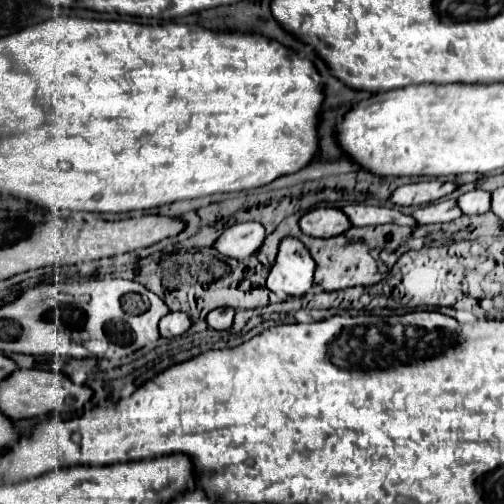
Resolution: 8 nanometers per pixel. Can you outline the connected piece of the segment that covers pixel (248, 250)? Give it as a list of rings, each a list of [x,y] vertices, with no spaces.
[[[242,222],[226,228],[218,238],[218,242],[214,244],[214,248],[224,256],[244,260],[254,252],[258,252],[258,246],[262,246],[264,240],[266,240],[266,232],[262,224]]]

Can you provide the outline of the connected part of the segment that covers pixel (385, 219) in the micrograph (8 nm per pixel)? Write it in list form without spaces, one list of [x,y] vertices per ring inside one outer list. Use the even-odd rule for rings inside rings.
[[[350,204],[342,208],[346,212],[346,216],[350,218],[350,222],[354,226],[372,226],[372,224],[402,224],[402,226],[416,226],[418,222],[414,222],[412,216],[402,214],[398,210],[392,208],[384,208],[384,206],[364,206],[364,204]]]

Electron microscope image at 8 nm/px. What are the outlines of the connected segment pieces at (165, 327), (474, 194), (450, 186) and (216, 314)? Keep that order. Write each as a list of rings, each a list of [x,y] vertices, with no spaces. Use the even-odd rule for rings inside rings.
[[[170,312],[160,320],[160,334],[164,338],[174,338],[174,336],[182,336],[188,328],[192,326],[188,314],[184,312]]]
[[[474,188],[458,198],[458,206],[464,214],[486,214],[490,212],[490,192],[482,188]]]
[[[422,180],[414,184],[406,184],[394,190],[392,202],[396,206],[422,206],[436,202],[456,190],[454,182],[440,182],[440,180]]]
[[[216,308],[208,314],[206,322],[210,324],[210,328],[214,330],[228,330],[234,322],[234,308]]]

